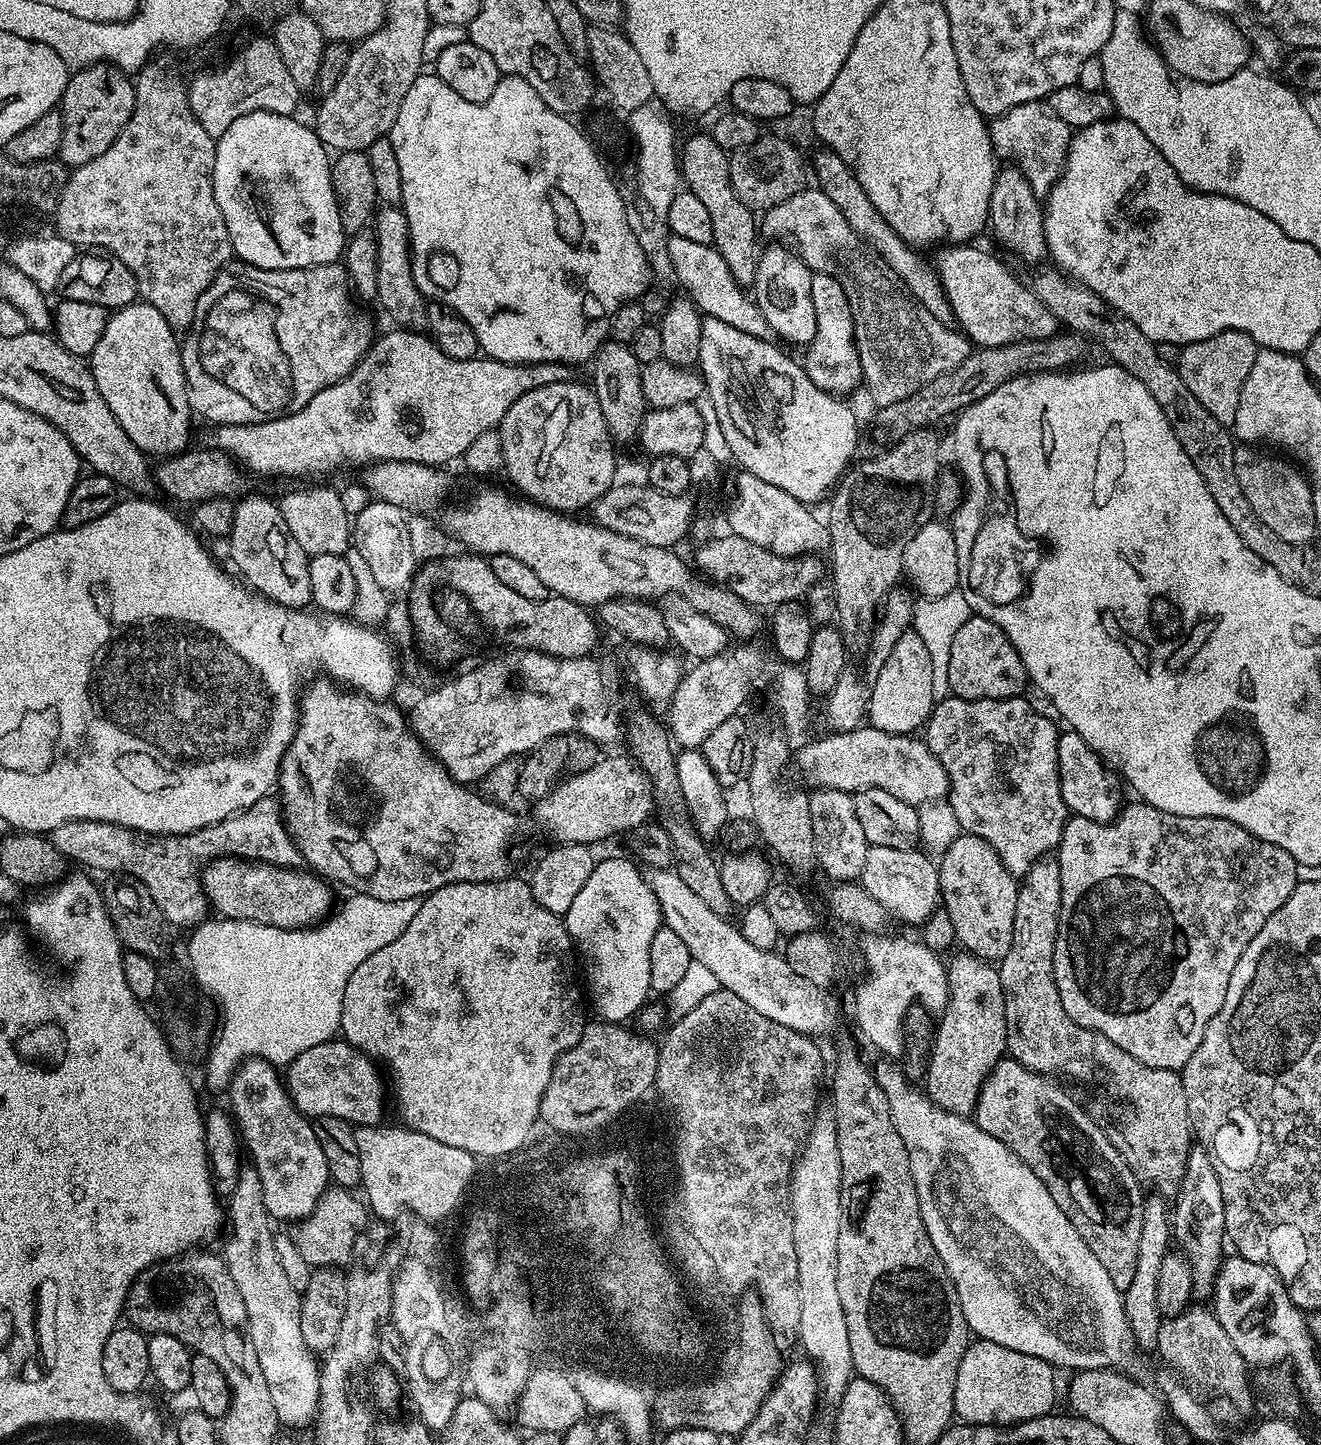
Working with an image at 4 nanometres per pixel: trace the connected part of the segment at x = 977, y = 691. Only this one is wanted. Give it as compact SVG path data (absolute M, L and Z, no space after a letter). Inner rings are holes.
M975 614L962 622L954 643L950 646L948 690L963 700L1005 700L1011 696L1024 696L1030 681L1018 650L993 620Z

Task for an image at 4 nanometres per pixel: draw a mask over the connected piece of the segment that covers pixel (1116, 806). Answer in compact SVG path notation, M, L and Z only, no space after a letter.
M1061 731L1058 735L1058 774L1062 802L1066 802L1073 816L1090 818L1099 824L1109 823L1120 813L1122 807L1122 780L1113 769L1101 760L1099 754L1090 747L1078 733Z

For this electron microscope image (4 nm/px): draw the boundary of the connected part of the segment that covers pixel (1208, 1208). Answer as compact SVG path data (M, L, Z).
M1196 1146L1186 1158L1186 1170L1182 1174L1182 1182L1176 1189L1174 1197L1174 1236L1179 1247L1190 1262L1192 1271L1192 1287L1197 1297L1207 1297L1214 1285L1220 1269L1221 1260L1225 1259L1226 1239L1223 1213L1221 1183L1210 1164L1205 1148Z

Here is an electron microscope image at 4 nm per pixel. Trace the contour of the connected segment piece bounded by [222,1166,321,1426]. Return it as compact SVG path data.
M253 1166L240 1169L240 1176L231 1196L226 1200L226 1220L232 1229L228 1232L228 1245L222 1249L224 1263L230 1270L230 1278L234 1278L234 1286L242 1294L242 1302L246 1302L247 1333L254 1346L254 1354L258 1354L258 1366L262 1366L262 1374L266 1378L266 1386L270 1386L270 1398L274 1401L276 1417L281 1425L308 1424L315 1421L320 1410L320 1369L317 1353L310 1351L302 1338L300 1325L301 1293L290 1286L282 1266L278 1263L278 1250L274 1250L276 1236L272 1227L274 1221L266 1210L266 1198L262 1198L262 1182L258 1178L258 1170Z

